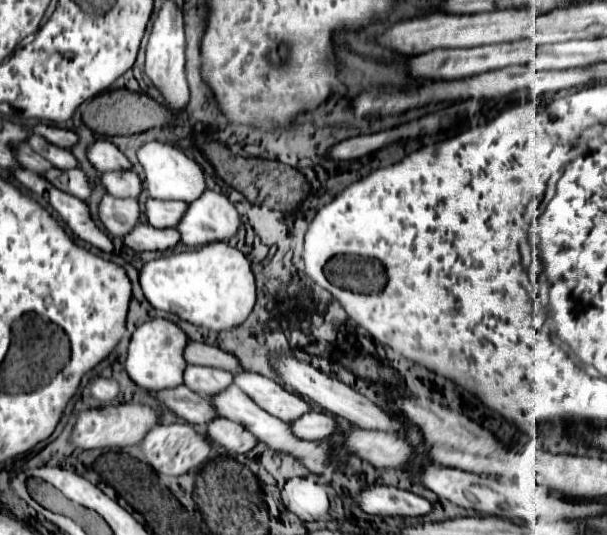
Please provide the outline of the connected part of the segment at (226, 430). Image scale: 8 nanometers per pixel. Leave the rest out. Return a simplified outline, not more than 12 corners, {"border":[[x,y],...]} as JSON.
{"border":[[215,417],[205,437],[229,453],[247,453],[257,439],[239,423]]}

